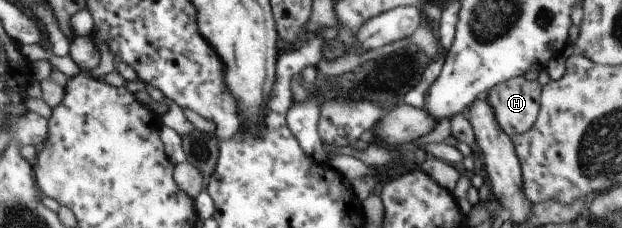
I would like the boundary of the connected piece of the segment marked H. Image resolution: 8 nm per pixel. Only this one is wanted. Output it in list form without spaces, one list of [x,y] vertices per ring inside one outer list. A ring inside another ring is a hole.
[[[523,76],[500,82],[485,94],[496,121],[510,139],[533,126],[539,108],[540,90],[537,81],[525,80]]]

